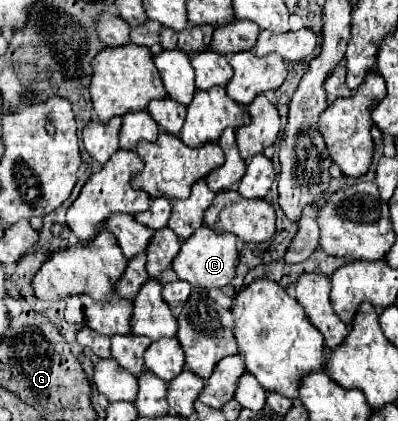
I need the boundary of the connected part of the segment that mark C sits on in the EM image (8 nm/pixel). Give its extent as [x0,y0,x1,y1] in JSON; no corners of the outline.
[173,225,239,291]

